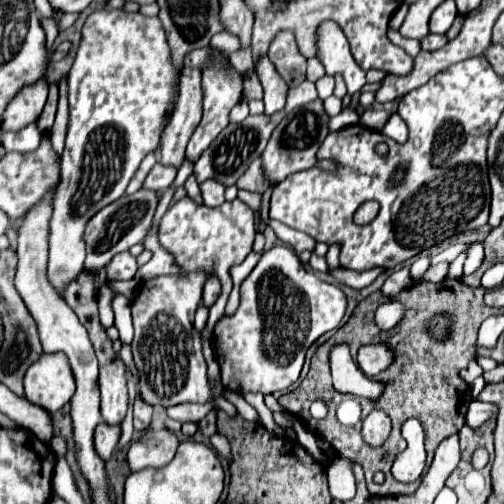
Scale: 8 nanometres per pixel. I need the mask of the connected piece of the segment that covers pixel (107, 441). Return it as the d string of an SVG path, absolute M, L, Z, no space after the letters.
M100 423L98 431L94 433L94 445L98 455L102 455L102 459L110 459L112 451L116 449L120 439L120 425L108 425L108 423Z

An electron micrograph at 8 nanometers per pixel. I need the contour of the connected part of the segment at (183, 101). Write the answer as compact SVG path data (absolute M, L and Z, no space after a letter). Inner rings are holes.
M186 67L180 81L178 103L160 143L160 161L174 167L182 165L186 143L202 119L202 71Z

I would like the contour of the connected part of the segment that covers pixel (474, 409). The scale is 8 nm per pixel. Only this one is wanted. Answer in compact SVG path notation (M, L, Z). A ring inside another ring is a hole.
M476 399L470 403L468 413L466 413L466 425L470 429L478 429L484 421L492 419L498 415L498 407L494 403L476 403Z

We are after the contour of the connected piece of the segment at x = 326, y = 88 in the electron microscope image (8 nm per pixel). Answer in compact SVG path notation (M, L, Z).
M322 77L316 81L316 89L318 89L318 97L326 99L332 95L334 91L334 77Z

